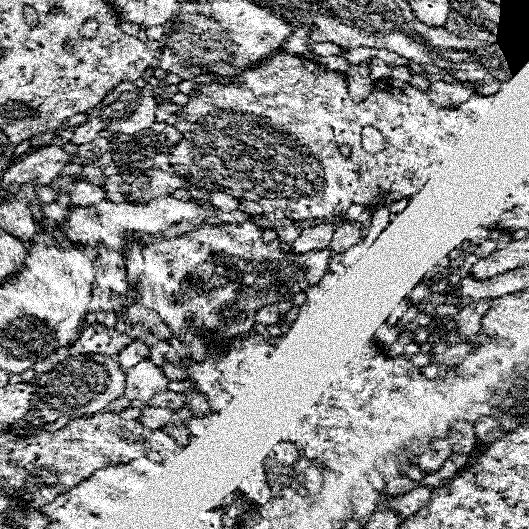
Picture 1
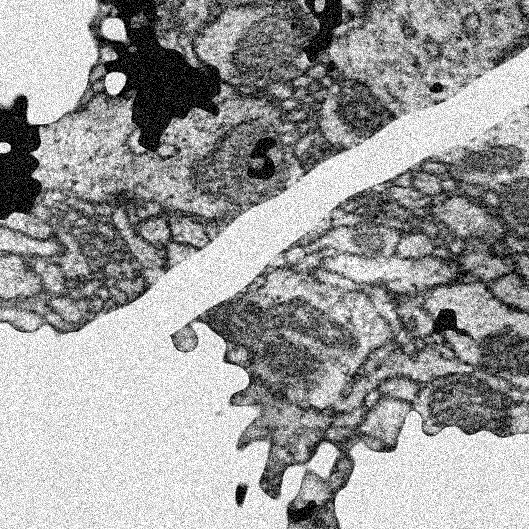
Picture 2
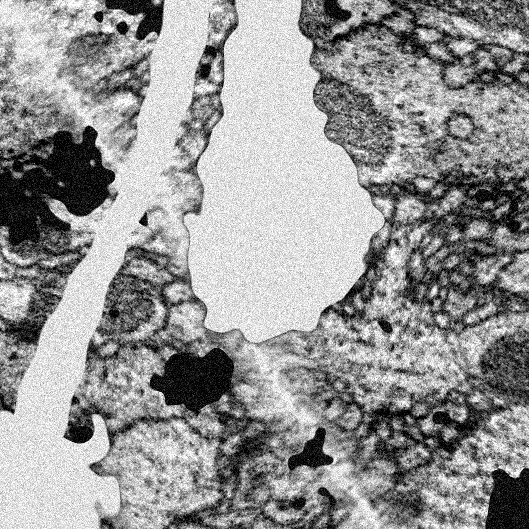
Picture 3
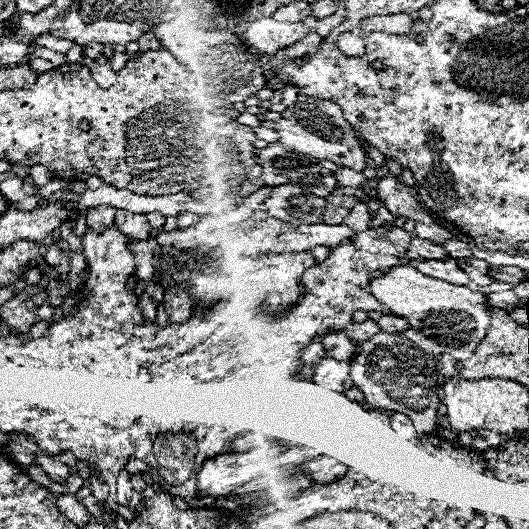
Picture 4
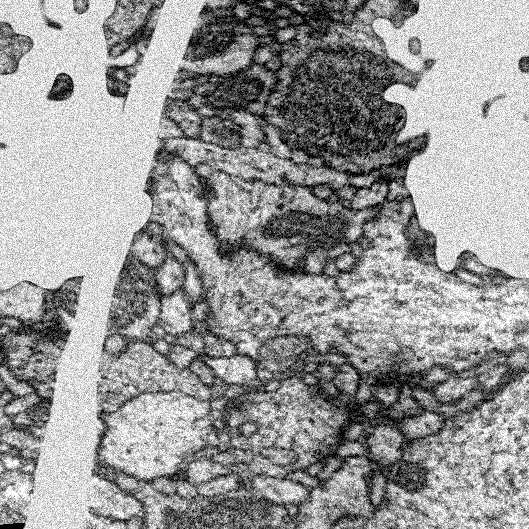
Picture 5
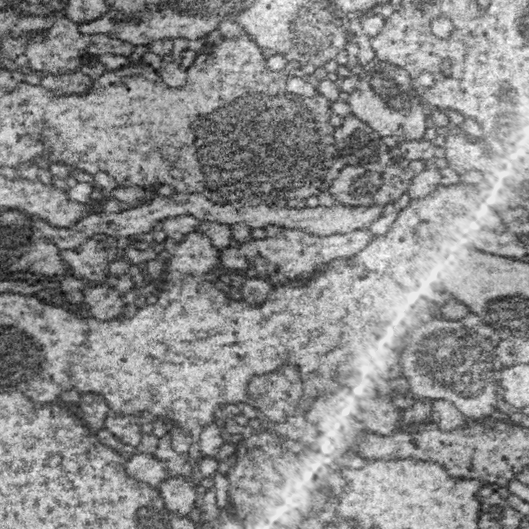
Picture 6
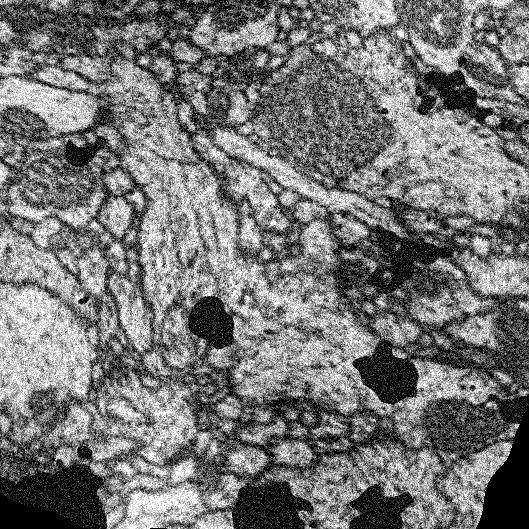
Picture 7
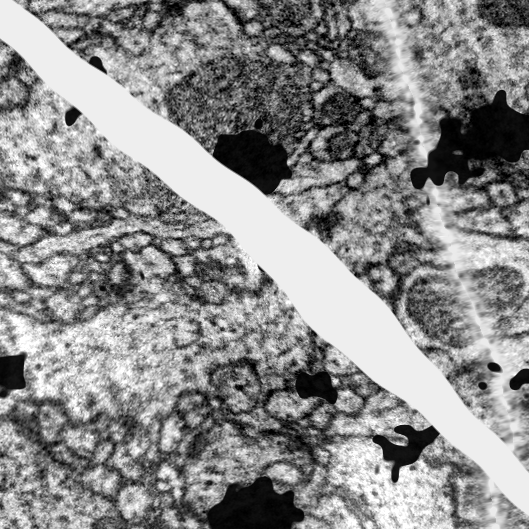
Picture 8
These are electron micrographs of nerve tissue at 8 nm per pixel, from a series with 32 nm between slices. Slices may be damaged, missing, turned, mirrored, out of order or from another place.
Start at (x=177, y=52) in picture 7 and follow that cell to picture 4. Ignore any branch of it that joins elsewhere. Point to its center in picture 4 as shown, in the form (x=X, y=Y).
(x=351, y=178)

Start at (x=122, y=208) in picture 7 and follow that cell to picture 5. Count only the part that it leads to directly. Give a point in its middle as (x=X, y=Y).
(x=176, y=319)

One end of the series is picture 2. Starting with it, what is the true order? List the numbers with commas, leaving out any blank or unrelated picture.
2, 1, 3, 5, 4, 8, 6, 7

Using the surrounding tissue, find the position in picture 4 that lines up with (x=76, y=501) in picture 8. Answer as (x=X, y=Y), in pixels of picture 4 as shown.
(x=53, y=524)

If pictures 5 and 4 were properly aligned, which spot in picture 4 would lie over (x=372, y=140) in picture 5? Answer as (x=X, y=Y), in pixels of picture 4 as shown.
(x=144, y=168)

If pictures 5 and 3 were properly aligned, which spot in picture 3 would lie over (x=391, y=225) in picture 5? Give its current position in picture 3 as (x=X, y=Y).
(x=396, y=251)

